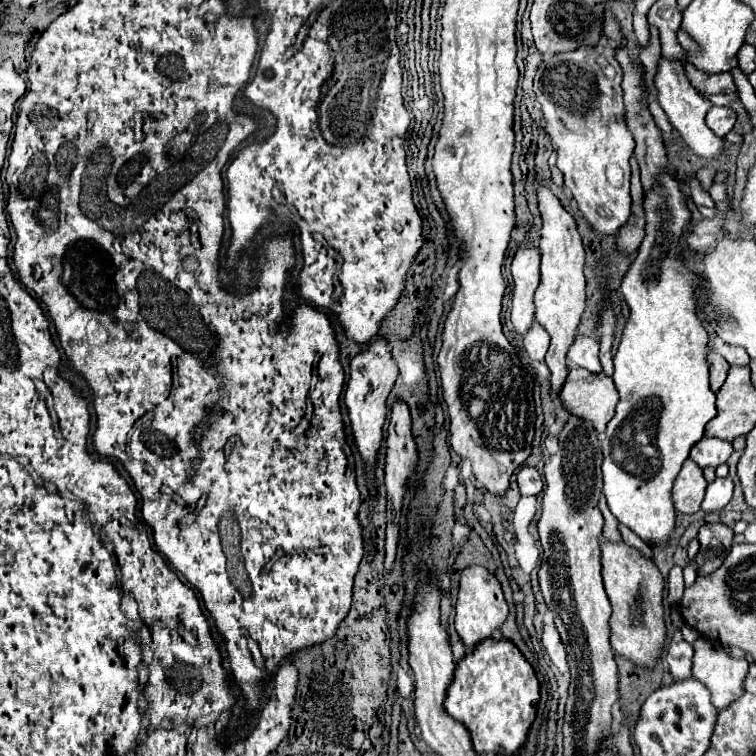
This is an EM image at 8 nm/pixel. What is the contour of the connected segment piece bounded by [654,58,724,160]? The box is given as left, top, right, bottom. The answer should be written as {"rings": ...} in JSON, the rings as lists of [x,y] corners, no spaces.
{"rings":[[[660,58],[658,74],[656,74],[654,82],[658,88],[660,106],[664,108],[670,124],[680,132],[680,136],[688,144],[688,148],[700,158],[708,158],[708,160],[718,158],[724,152],[724,138],[716,136],[704,122],[706,112],[712,108],[712,102],[708,98],[704,98],[696,88],[692,88],[692,84],[688,82],[680,62],[668,62],[666,58]]]}

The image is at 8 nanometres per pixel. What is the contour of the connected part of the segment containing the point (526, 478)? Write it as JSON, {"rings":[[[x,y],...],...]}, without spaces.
{"rings":[[[522,466],[518,470],[518,486],[522,496],[536,496],[542,492],[542,476],[536,468],[532,466]]]}

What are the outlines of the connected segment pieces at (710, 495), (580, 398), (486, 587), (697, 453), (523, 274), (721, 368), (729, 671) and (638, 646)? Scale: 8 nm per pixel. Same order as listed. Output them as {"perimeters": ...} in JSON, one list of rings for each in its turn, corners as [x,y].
{"perimeters":[[[[730,476],[728,478],[716,478],[706,488],[706,496],[704,496],[704,502],[702,502],[702,510],[706,510],[706,512],[722,510],[730,502],[732,492],[734,492],[734,482],[732,482]]],[[[572,368],[568,372],[560,398],[566,410],[572,410],[572,414],[580,418],[588,418],[598,432],[604,432],[618,404],[612,378],[604,372],[592,374],[584,368]]],[[[468,566],[460,578],[460,594],[456,602],[456,632],[468,650],[494,634],[508,616],[508,604],[504,600],[500,582],[484,566]]],[[[704,436],[692,450],[690,450],[690,460],[694,460],[700,468],[706,466],[720,466],[724,464],[730,454],[732,454],[732,444],[722,440],[722,438],[708,438]]],[[[520,248],[512,260],[512,312],[510,320],[518,334],[526,334],[534,322],[534,292],[540,284],[540,252]]],[[[716,352],[708,354],[708,362],[710,362],[710,388],[712,388],[712,392],[718,392],[728,376],[730,364]]],[[[698,638],[694,642],[694,650],[694,678],[708,686],[712,704],[718,710],[728,708],[744,694],[744,678],[750,664],[746,658],[728,656],[722,644],[708,638]]],[[[610,542],[602,544],[602,578],[608,600],[612,604],[610,616],[610,644],[612,648],[634,662],[640,668],[652,670],[656,660],[664,650],[666,626],[664,626],[664,608],[662,608],[662,590],[664,578],[654,562],[646,560],[638,550],[628,544],[612,546]]]]}

